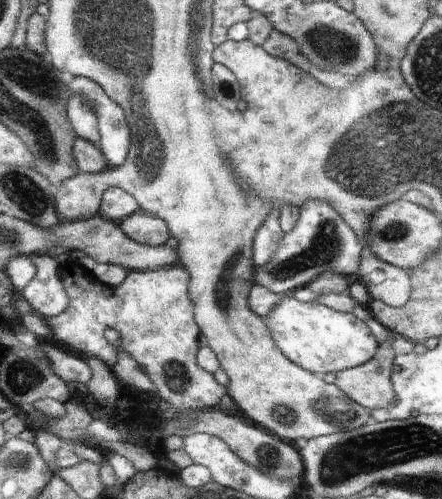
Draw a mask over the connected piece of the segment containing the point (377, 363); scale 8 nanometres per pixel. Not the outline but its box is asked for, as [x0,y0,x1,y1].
[334,341,397,412]

